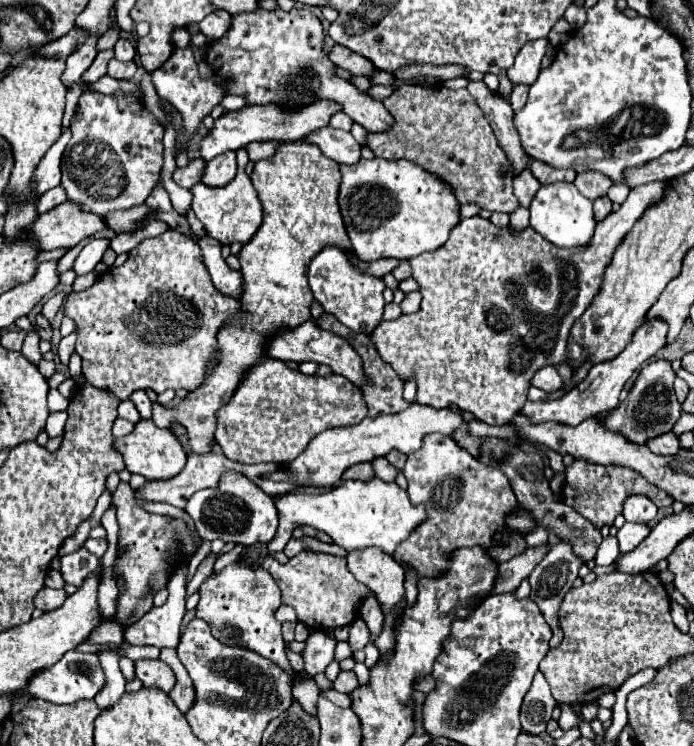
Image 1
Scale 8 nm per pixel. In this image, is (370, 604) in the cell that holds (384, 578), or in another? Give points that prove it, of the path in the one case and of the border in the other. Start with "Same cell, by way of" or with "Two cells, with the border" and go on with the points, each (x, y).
Two cells, with the border (374, 596), (376, 596), (377, 601), (380, 603), (381, 609), (385, 614), (385, 624), (383, 627), (383, 632), (379, 635), (379, 638), (374, 642)

